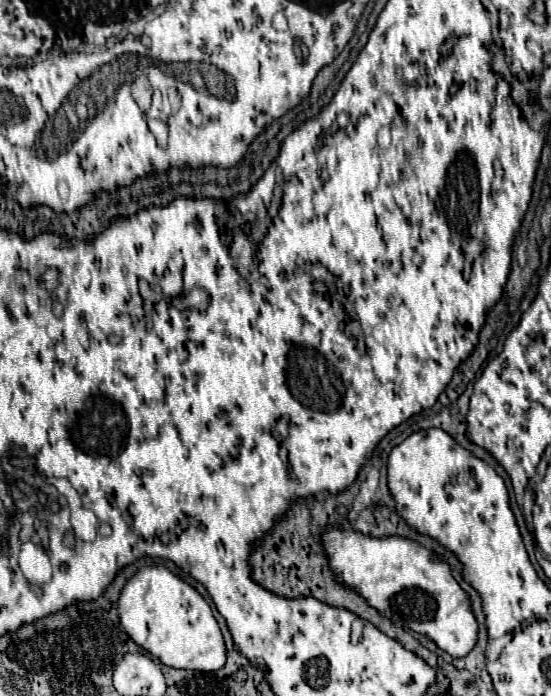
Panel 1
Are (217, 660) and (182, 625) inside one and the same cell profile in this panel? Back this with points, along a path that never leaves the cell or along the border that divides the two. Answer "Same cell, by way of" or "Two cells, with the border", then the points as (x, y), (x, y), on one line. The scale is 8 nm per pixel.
Same cell, by way of (207, 644)

